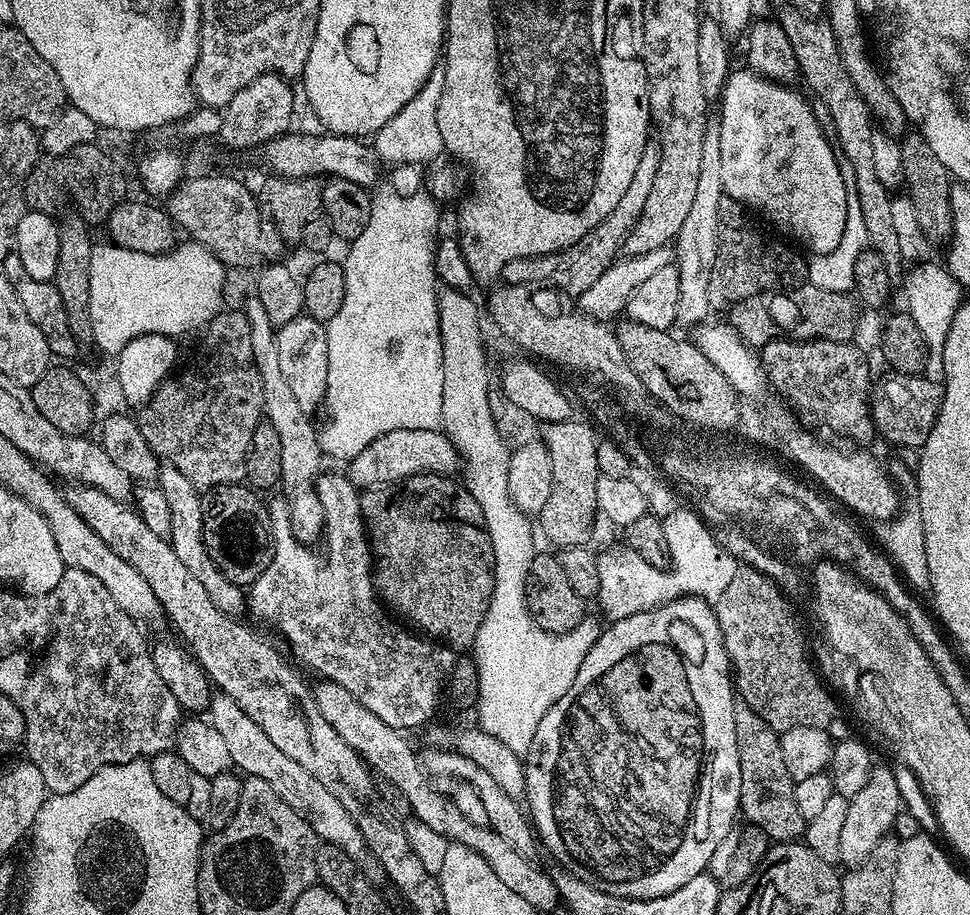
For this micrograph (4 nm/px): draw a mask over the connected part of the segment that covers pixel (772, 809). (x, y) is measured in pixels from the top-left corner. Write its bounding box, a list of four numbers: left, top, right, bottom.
[734,703,806,842]

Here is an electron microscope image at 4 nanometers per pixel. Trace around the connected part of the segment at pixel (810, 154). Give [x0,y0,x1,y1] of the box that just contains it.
[718,70,846,254]

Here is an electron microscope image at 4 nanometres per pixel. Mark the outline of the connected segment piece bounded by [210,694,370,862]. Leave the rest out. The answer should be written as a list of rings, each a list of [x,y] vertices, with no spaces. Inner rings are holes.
[[[223,694],[213,695],[210,723],[214,730],[218,730],[218,734],[222,734],[222,739],[230,750],[233,765],[245,777],[257,776],[262,778],[262,782],[270,782],[270,786],[274,786],[276,800],[297,812],[323,843],[338,846],[357,862],[369,859],[370,853],[364,844],[362,830],[358,830],[346,806],[342,806],[342,802],[338,802],[338,798],[334,798],[334,794],[330,794],[330,790],[326,790],[326,786],[322,786],[322,782],[318,782],[318,778],[314,778],[310,770],[298,766],[294,758],[286,758],[286,754],[282,754],[282,750],[278,750],[278,746],[274,746],[270,738],[266,738],[262,726],[258,726],[258,722],[254,722],[254,718],[250,718],[250,714],[246,714],[246,710],[242,710],[238,702],[234,702],[234,698]]]

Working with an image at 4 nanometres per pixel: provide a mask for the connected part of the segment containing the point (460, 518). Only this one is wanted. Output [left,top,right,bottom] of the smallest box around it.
[360,472,496,650]

